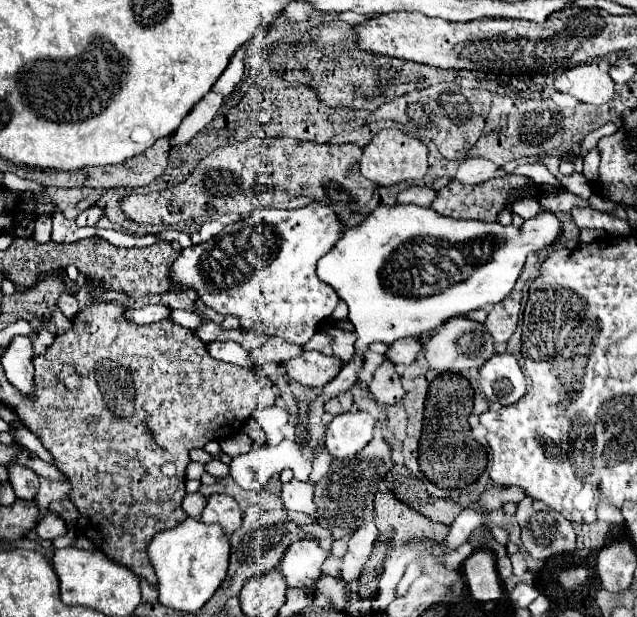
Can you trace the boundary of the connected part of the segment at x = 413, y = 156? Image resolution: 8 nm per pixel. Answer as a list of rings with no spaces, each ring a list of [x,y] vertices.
[[[382,129],[372,137],[372,141],[364,147],[364,155],[360,161],[360,173],[380,185],[388,187],[400,181],[412,181],[412,179],[422,179],[428,171],[428,149],[420,139],[414,139],[398,129]]]

